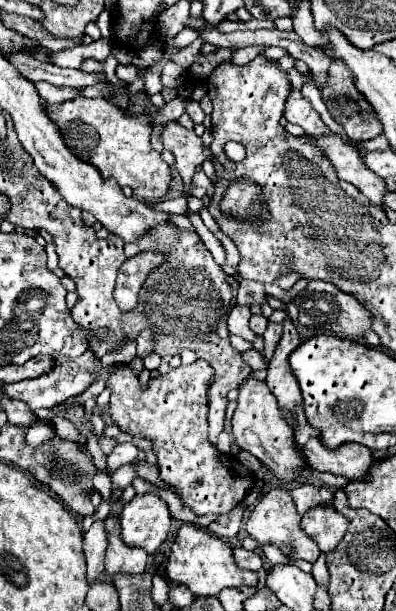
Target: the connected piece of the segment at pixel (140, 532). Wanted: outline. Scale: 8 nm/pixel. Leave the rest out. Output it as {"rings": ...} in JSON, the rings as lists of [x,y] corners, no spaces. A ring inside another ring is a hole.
{"rings":[[[156,494],[134,496],[134,500],[122,510],[122,538],[128,546],[144,548],[154,554],[166,540],[172,516],[166,502]]]}

